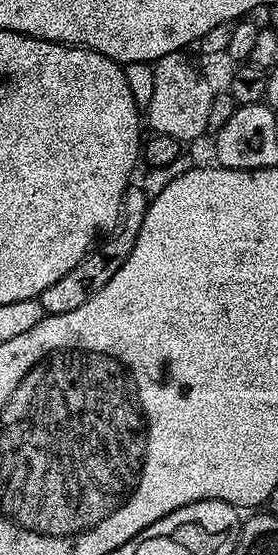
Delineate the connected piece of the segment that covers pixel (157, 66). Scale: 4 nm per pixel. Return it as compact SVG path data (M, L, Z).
M183 51L171 52L154 62L154 94L145 110L145 121L152 132L170 135L182 143L193 141L208 132L207 120L215 92L214 86L211 87L208 79L187 56Z

